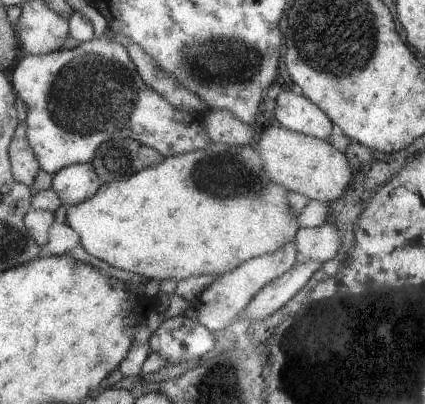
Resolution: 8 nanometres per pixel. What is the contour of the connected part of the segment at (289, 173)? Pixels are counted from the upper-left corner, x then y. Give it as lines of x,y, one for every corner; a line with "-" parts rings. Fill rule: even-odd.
274,123
274,126
262,128
256,148
262,158
262,168
266,170
272,184
278,184
288,191
308,197
309,200
330,204
342,197
346,188
350,187
352,168
346,156
327,140
304,136

